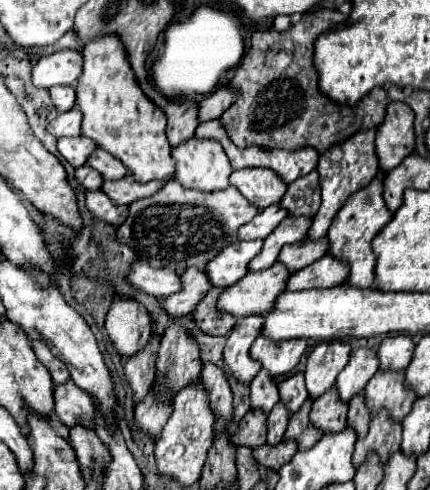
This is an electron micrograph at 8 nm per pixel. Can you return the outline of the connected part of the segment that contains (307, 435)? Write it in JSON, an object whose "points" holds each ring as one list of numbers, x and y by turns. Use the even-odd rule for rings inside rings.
{"points":[[311,398,305,400,305,404,301,406,301,410,289,418,289,426,287,426,287,432,283,436,285,442,287,440,297,442,299,450,309,450,309,446,313,446,321,438,321,432,317,428,313,428,311,422,309,422,311,402,313,402]]}

